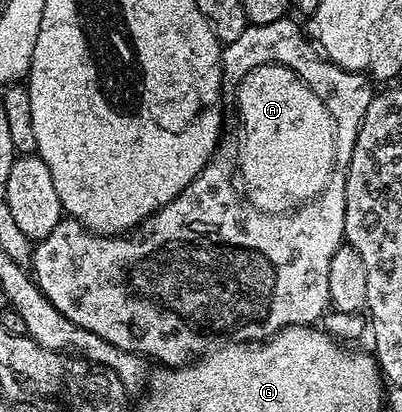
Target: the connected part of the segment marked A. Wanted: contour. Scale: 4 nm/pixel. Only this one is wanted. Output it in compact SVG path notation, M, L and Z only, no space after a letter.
M286 16L266 26L250 24L239 40L228 43L222 49L224 81L237 82L237 118L241 121L241 131L237 134L235 144L214 151L209 162L195 180L187 184L183 192L179 192L179 196L120 236L95 234L74 218L65 216L59 224L55 224L47 237L34 245L31 273L37 287L56 310L63 312L63 316L70 318L79 328L95 332L95 336L107 340L115 348L130 350L142 356L150 354L161 361L158 363L162 367L176 368L192 363L195 356L202 353L201 334L226 334L229 340L260 344L287 326L313 326L320 323L317 321L324 316L325 310L330 309L328 277L331 276L331 256L335 256L345 236L345 171L349 168L357 133L367 112L367 104L371 104L373 99L375 86L364 73L350 72L322 56L310 35L304 30L305 35L300 24L291 19Z

